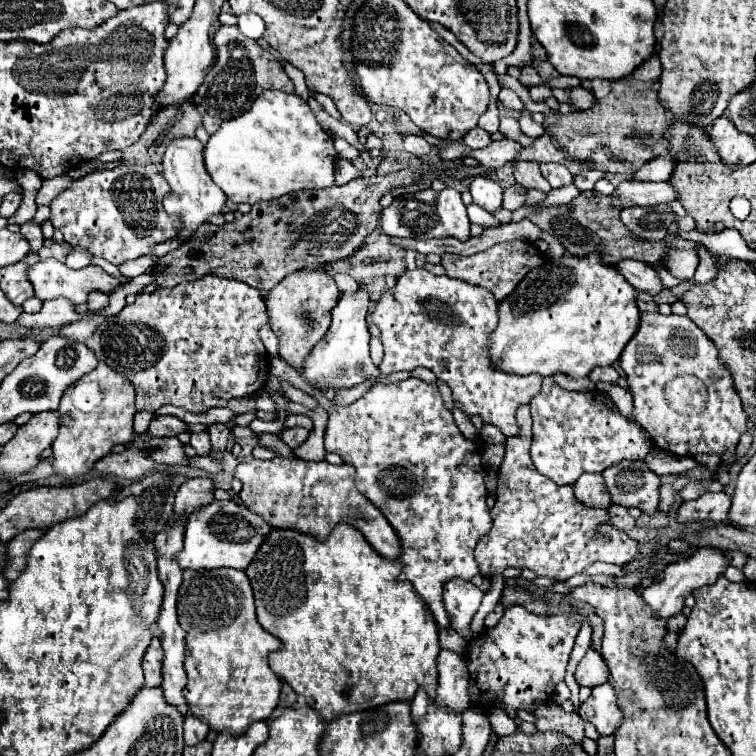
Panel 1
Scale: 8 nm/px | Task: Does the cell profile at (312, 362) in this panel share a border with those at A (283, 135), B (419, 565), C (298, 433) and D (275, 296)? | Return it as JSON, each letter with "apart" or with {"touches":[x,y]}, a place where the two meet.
{"A":"apart","B":{"touches":[310,384]},"C":"apart","D":{"touches":[325,333]}}

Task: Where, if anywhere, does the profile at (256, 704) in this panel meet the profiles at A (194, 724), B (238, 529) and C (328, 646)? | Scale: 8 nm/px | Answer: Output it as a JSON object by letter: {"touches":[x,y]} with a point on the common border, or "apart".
{"A":{"touches":[201,720]},"B":{"touches":[214,568]},"C":{"touches":[265,628]}}

